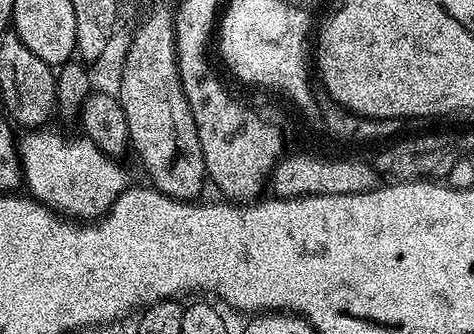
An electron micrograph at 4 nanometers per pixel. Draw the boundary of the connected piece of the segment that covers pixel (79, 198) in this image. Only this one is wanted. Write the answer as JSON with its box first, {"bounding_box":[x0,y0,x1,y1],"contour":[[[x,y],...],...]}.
{"bounding_box":[19,127,130,222],"contour":[[[52,127],[29,130],[19,140],[19,155],[23,184],[28,195],[52,208],[65,218],[78,222],[96,220],[117,201],[119,194],[130,187],[129,176],[120,168],[114,157],[95,146],[95,142],[84,135],[64,136],[52,132]]]}

